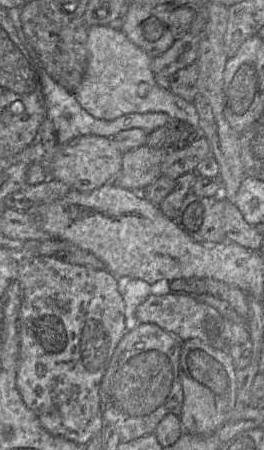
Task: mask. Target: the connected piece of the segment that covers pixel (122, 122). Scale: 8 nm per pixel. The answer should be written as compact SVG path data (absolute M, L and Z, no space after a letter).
M40 61L38 69L47 117L53 121L56 127L58 145L65 145L72 139L83 135L98 135L110 138L116 133L133 128L140 128L149 135L155 129L164 126L171 119L164 112L128 113L113 120L96 118L82 108L73 92L65 89L47 74Z

